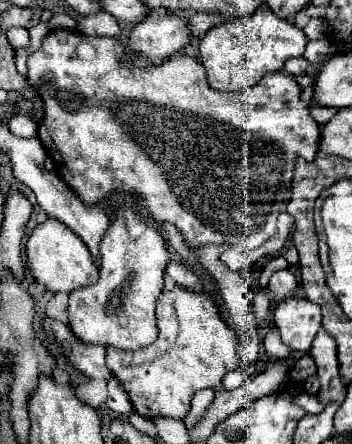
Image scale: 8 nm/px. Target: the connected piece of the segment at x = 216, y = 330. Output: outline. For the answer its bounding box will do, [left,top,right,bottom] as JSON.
[106,285,240,419]

